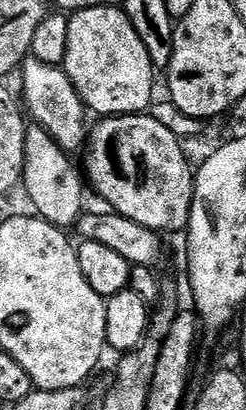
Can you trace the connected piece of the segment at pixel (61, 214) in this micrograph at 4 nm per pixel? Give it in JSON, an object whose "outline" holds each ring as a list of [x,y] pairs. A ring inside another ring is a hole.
{"outline":[[[32,124],[24,132],[24,181],[22,190],[28,193],[28,198],[32,201],[32,206],[39,217],[45,218],[50,224],[61,228],[75,227],[79,222],[81,214],[85,213],[84,190],[86,182],[81,171],[71,162],[69,151],[61,150],[60,145],[50,137],[42,127]]]}

